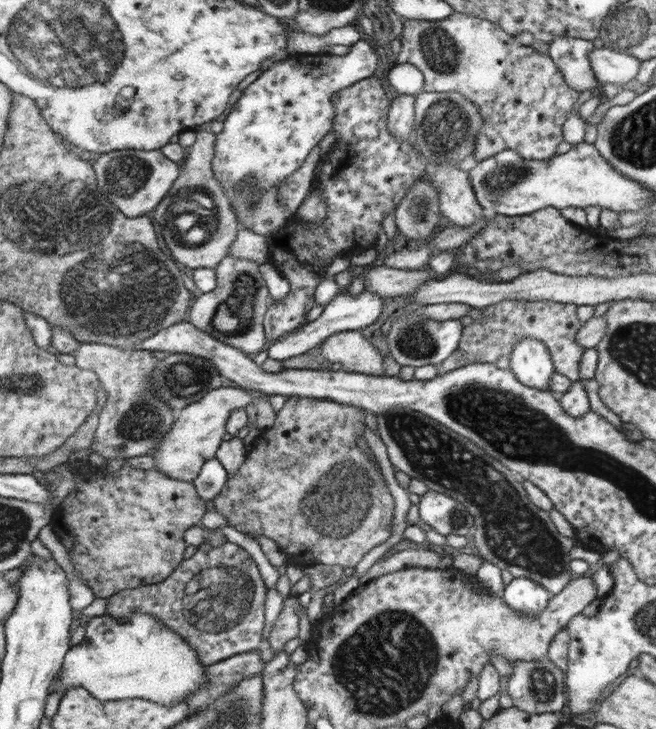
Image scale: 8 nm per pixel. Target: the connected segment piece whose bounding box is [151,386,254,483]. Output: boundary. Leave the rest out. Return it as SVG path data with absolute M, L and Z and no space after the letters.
M219 387L205 393L197 402L188 404L178 412L176 423L169 434L158 444L151 456L157 461L157 470L167 476L189 481L196 477L204 460L214 457L217 447L227 431L227 420L236 408L244 408L254 399L246 390L236 387Z

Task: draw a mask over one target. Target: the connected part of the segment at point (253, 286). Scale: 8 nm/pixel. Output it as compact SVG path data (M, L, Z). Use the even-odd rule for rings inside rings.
M225 256L213 268L216 285L211 292L201 293L189 307L188 322L223 344L252 356L265 346L262 320L271 300L257 263Z

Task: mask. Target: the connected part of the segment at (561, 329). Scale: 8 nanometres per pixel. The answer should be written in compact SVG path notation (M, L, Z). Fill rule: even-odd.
M506 298L481 310L481 315L487 319L484 325L473 320L471 325L462 328L460 347L456 351L461 350L465 354L468 364L494 364L499 358L508 357L512 352L512 346L521 337L533 337L539 339L549 349L553 364L556 365L556 372L571 381L595 383L593 379L583 380L578 375L581 354L585 352L585 348L576 343L576 332L583 325L575 316L576 308L577 305L571 303Z

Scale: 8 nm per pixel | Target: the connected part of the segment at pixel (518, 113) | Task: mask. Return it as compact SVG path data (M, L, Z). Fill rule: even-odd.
M454 12L448 18L435 21L400 20L401 44L396 55L396 64L411 64L423 76L422 91L427 93L457 92L469 100L483 118L483 125L477 132L473 158L476 161L497 155L497 152L511 150L521 158L529 160L553 159L557 145L563 141L562 125L579 93L569 89L560 69L548 55L541 55L531 47L521 45L516 37L506 33L492 21Z

